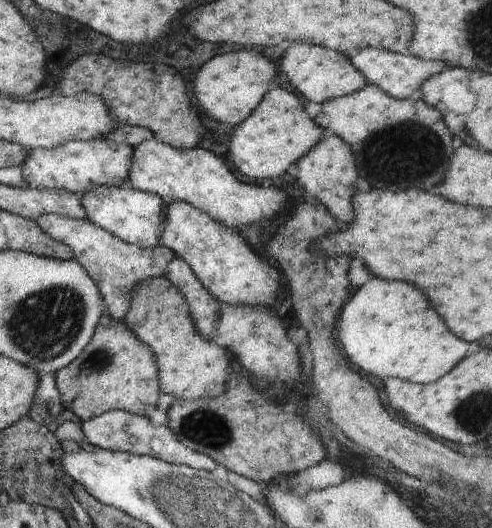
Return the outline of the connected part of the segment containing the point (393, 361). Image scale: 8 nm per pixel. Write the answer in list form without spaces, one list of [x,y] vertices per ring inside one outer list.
[[[368,280],[340,314],[340,339],[346,356],[378,378],[402,378],[410,383],[436,382],[468,352],[468,342],[456,338],[424,296],[410,284]]]

